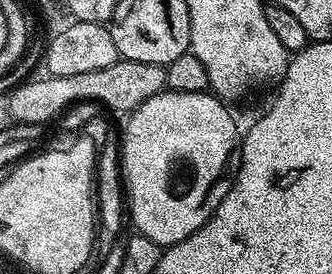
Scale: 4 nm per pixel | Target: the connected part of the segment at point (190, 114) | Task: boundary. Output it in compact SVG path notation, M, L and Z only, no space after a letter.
M169 89L162 90L158 95L149 97L133 111L129 112L126 128L120 134L120 174L124 180L124 199L128 204L128 219L134 222L133 230L137 234L151 238L152 241L159 244L163 249L171 247L173 243L184 241L192 233L196 233L196 229L200 229L200 225L204 225L204 221L208 221L208 217L212 217L212 213L216 209L216 205L220 205L222 198L228 193L231 183L234 181L234 173L236 170L236 152L240 147L240 131L238 135L238 127L234 124L234 119L230 116L230 111L225 102L219 99L213 93L201 91L200 93L180 93Z

